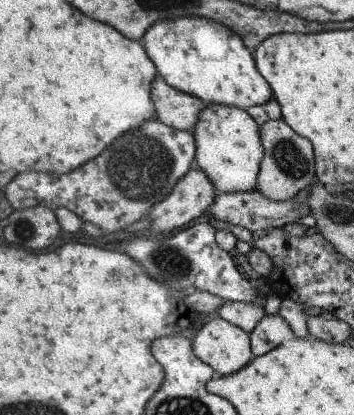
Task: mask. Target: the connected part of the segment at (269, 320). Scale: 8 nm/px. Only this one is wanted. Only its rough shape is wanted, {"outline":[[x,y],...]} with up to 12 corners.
{"outline":[[265,315],[249,333],[254,357],[295,337],[280,315]]}

